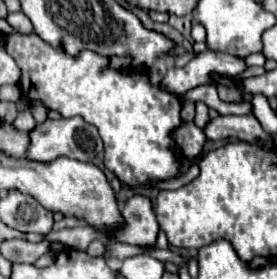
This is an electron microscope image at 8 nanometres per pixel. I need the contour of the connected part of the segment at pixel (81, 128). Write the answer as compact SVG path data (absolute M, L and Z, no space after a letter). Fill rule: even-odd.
M80 116L74 118L58 118L58 120L46 120L44 124L36 126L30 132L30 148L26 152L26 158L30 160L54 160L56 156L68 156L68 158L76 158L82 162L92 162L100 152L104 150L102 140L98 130L84 122Z

